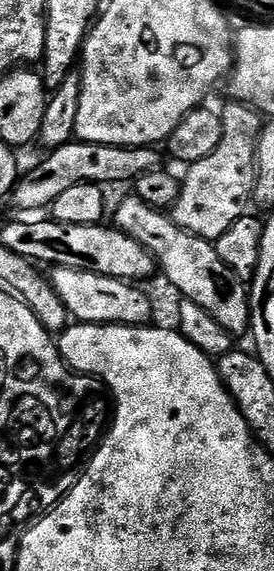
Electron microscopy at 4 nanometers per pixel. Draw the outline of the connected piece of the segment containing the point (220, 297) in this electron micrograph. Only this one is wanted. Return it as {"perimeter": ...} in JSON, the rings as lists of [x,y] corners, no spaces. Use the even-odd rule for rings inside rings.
{"perimeter":[[[137,197],[129,198],[115,211],[113,208],[113,226],[149,251],[157,270],[166,274],[167,281],[179,291],[182,299],[200,305],[200,309],[207,311],[231,337],[238,337],[245,331],[247,334],[251,330],[250,293],[247,284],[240,282],[232,269],[228,269],[228,265],[220,261],[217,246],[209,239],[188,233],[159,208],[149,207]]]}

